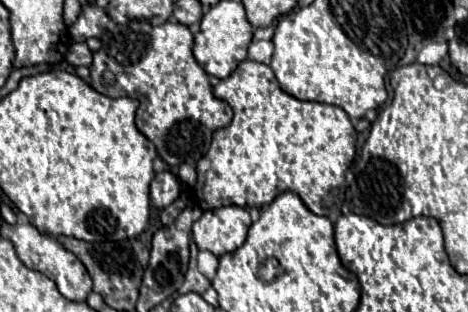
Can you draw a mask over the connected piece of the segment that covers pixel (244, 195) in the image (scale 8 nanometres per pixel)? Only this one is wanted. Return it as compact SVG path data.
M251 59L239 63L239 67L227 79L221 79L221 83L213 91L219 99L231 105L233 121L231 125L213 133L207 155L197 163L195 195L203 211L221 209L225 205L263 207L269 205L277 195L293 191L315 215L339 213L339 207L343 203L345 173L355 157L357 143L357 133L343 109L289 97L285 91L281 91L271 67Z

